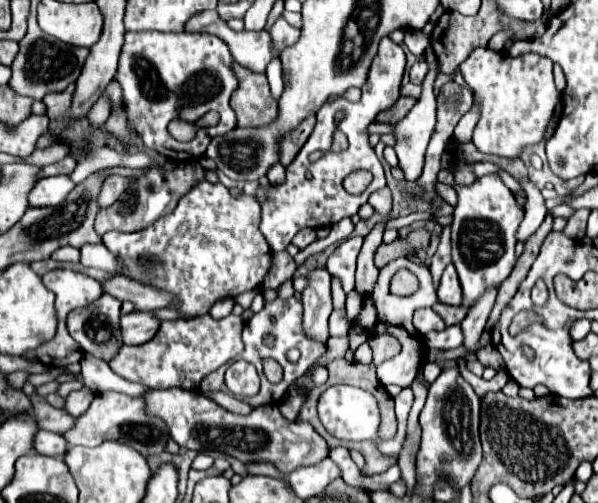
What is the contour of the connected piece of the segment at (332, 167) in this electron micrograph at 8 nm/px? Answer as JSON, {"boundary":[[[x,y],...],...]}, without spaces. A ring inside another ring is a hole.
{"boundary":[[[382,38],[368,80],[362,86],[362,98],[358,102],[348,102],[344,96],[338,96],[334,102],[326,102],[316,114],[316,128],[310,134],[308,142],[302,146],[294,162],[286,168],[286,182],[270,188],[258,188],[256,198],[262,206],[260,230],[274,252],[286,250],[294,234],[302,228],[320,228],[324,224],[336,224],[342,218],[354,216],[358,208],[366,204],[372,192],[386,186],[382,164],[368,142],[370,136],[368,126],[376,120],[376,114],[390,108],[400,98],[404,66],[406,66],[404,50],[398,44],[394,44],[390,38]],[[336,112],[344,112],[346,116],[340,122],[336,122],[334,120]],[[336,130],[346,134],[348,138],[346,150],[340,152],[332,150],[332,134]],[[354,170],[368,170],[374,176],[372,184],[360,196],[350,196],[342,186],[342,180]],[[306,174],[312,174],[312,178],[306,180]]]}

